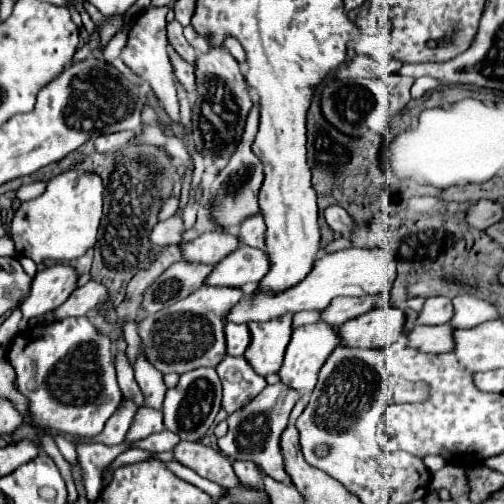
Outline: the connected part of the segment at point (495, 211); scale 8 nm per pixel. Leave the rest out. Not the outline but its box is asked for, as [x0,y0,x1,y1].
[465,199,503,229]

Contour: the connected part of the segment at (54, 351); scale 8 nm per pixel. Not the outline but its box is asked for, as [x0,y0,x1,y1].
[5,317,123,437]

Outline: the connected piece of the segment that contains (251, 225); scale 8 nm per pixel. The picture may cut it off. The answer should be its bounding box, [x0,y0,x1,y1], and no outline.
[237,215,265,249]

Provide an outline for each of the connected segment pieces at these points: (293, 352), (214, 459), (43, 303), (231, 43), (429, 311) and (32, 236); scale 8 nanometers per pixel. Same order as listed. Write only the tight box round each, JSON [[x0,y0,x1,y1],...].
[[279,321,337,391],[173,441,239,489],[23,265,77,323],[223,37,245,65],[417,297,451,325],[11,171,103,263]]

